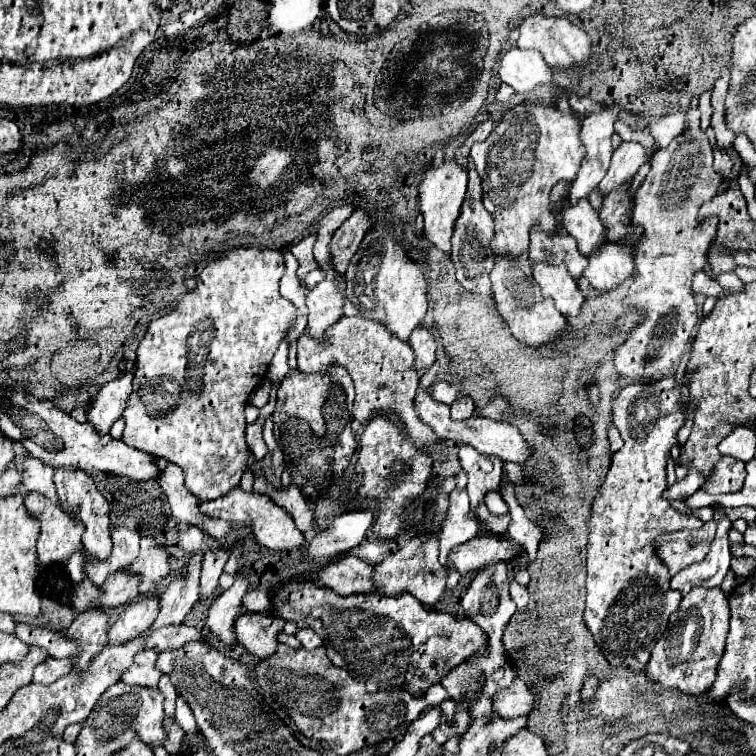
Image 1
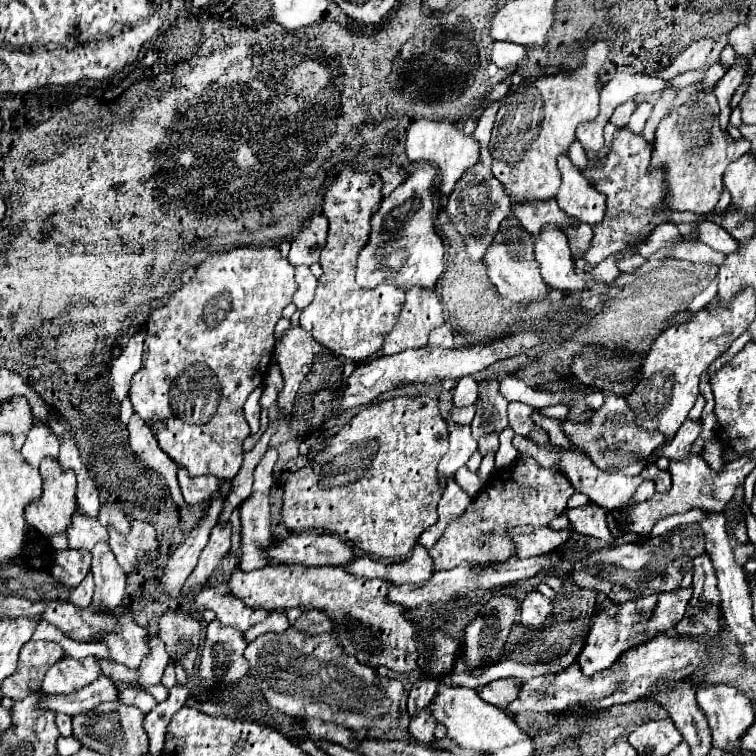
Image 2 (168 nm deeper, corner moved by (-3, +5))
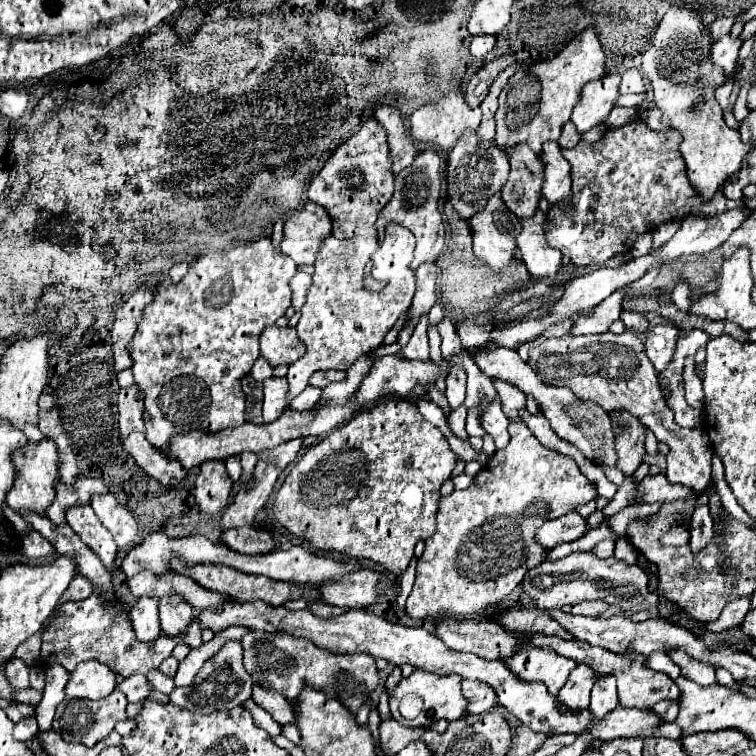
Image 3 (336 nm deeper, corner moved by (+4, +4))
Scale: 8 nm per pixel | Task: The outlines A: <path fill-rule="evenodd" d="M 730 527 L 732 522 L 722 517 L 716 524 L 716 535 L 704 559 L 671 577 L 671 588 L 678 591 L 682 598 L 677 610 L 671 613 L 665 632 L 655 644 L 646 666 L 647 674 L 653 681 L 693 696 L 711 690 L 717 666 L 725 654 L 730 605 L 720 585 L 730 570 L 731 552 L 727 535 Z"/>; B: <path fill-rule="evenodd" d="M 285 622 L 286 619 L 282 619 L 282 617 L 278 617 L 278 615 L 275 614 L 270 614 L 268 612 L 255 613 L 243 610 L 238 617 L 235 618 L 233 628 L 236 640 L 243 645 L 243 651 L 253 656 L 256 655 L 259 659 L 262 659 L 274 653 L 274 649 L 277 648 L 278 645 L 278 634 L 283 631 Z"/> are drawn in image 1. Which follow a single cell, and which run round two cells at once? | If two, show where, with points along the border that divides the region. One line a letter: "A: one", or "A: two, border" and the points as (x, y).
A: two, border (719, 587), (704, 588), (696, 585), (682, 597)
B: one

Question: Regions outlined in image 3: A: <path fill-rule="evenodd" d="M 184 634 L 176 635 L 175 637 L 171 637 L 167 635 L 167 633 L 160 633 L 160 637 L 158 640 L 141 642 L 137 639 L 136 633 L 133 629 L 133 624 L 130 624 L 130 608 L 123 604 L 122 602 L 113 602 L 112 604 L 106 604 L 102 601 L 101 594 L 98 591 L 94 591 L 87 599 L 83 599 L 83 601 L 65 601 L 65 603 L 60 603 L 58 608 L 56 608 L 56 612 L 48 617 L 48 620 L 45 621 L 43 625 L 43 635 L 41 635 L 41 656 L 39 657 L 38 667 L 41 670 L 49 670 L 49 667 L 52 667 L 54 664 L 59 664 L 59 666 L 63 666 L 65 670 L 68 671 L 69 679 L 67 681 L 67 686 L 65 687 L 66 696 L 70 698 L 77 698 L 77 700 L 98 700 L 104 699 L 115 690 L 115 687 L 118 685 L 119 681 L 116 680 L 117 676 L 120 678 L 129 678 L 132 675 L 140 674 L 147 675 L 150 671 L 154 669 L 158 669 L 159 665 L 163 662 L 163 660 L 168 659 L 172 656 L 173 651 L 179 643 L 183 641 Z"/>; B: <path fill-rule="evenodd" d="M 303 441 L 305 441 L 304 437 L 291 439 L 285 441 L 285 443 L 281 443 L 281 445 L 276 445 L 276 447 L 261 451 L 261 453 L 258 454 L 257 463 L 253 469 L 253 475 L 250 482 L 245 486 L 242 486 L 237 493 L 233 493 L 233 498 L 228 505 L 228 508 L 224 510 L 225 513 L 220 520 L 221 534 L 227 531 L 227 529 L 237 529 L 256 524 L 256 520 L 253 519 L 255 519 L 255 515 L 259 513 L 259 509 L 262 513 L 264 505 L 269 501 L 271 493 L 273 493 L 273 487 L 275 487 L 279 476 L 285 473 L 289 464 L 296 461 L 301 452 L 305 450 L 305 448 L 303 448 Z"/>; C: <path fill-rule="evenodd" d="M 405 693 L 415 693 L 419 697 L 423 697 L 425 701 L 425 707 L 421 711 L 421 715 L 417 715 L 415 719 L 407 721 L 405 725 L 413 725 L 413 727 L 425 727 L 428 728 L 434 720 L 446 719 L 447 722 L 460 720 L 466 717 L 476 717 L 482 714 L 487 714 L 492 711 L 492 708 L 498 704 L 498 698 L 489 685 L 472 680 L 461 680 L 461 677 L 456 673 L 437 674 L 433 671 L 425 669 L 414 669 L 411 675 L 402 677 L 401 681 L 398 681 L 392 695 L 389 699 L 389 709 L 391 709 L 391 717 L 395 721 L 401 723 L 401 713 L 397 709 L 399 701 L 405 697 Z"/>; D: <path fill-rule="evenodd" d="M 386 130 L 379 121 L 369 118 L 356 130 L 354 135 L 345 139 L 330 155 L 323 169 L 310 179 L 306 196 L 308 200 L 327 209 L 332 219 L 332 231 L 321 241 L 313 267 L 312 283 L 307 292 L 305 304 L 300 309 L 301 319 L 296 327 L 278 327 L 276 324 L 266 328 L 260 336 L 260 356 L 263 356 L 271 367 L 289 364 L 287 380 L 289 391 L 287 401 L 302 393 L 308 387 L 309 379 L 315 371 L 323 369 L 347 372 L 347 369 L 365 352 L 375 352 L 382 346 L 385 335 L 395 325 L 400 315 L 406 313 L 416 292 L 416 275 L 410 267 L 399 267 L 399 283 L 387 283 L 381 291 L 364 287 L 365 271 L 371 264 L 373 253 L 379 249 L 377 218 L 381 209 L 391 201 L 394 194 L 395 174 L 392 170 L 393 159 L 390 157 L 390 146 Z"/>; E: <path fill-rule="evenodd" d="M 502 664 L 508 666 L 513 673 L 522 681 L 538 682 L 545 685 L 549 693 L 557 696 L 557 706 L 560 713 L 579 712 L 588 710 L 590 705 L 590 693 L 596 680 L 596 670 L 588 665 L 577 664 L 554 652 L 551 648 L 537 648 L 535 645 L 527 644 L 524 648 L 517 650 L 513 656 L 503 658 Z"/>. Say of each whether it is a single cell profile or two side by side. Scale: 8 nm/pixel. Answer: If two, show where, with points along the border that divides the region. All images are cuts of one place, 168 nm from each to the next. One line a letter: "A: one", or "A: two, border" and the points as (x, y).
A: two, border (68, 674), (83, 660), (96, 659), (106, 664), (118, 675)
B: one
C: two, border (461, 680), (460, 693), (466, 701), (468, 716)
D: two, border (296, 327), (298, 338), (304, 345), (304, 352), (289, 364)
E: two, border (578, 664), (569, 673), (567, 680), (557, 695)

